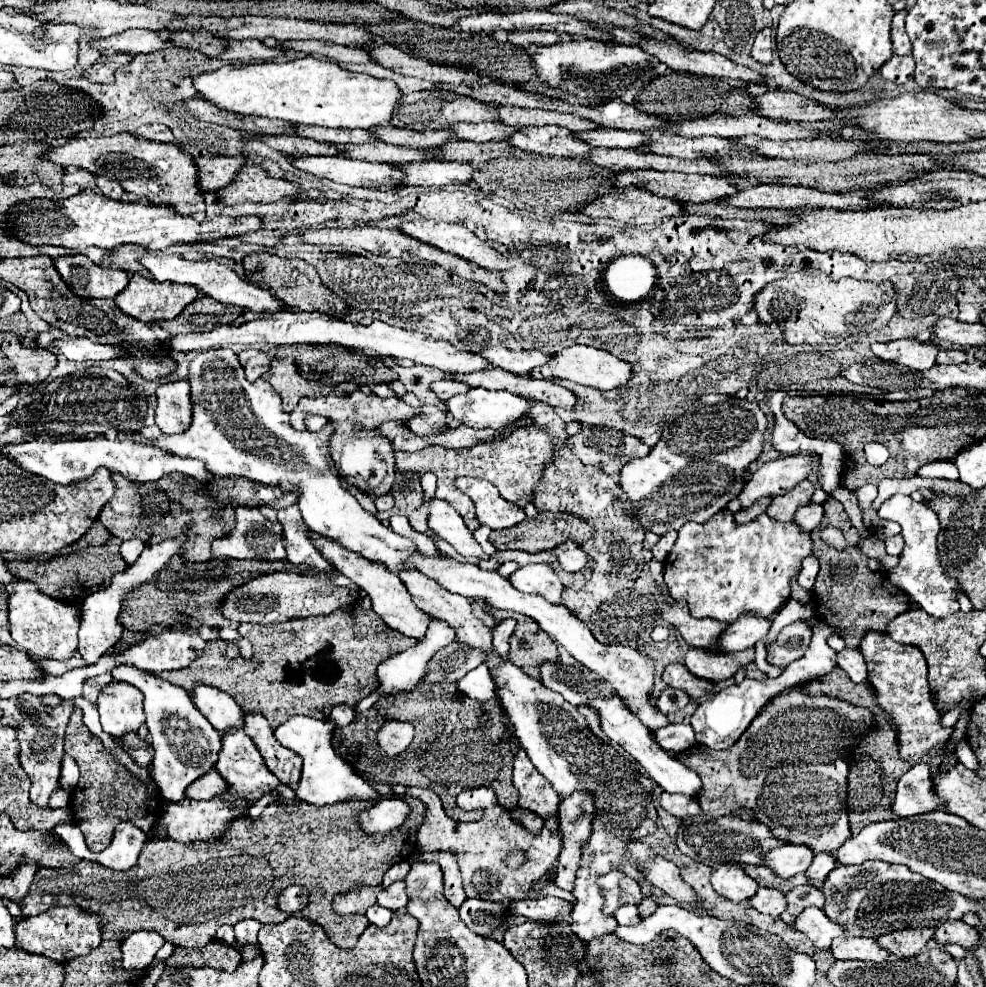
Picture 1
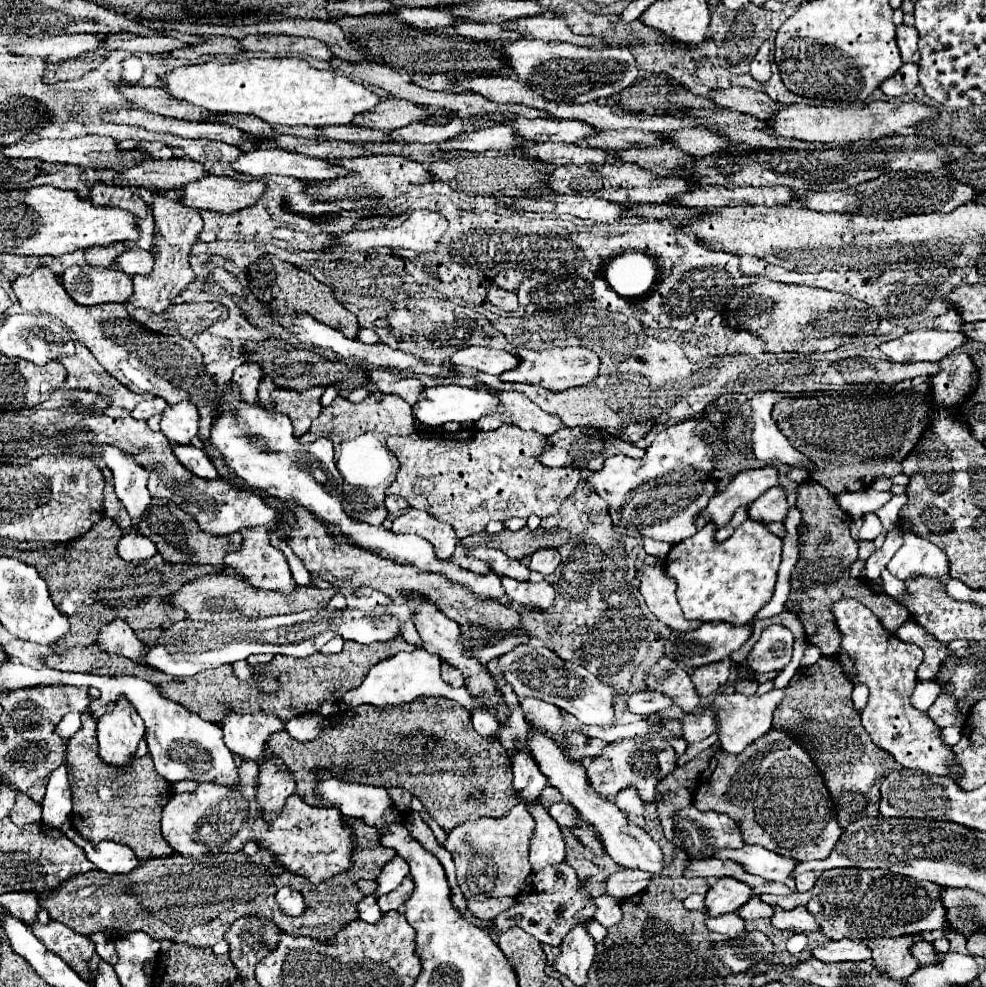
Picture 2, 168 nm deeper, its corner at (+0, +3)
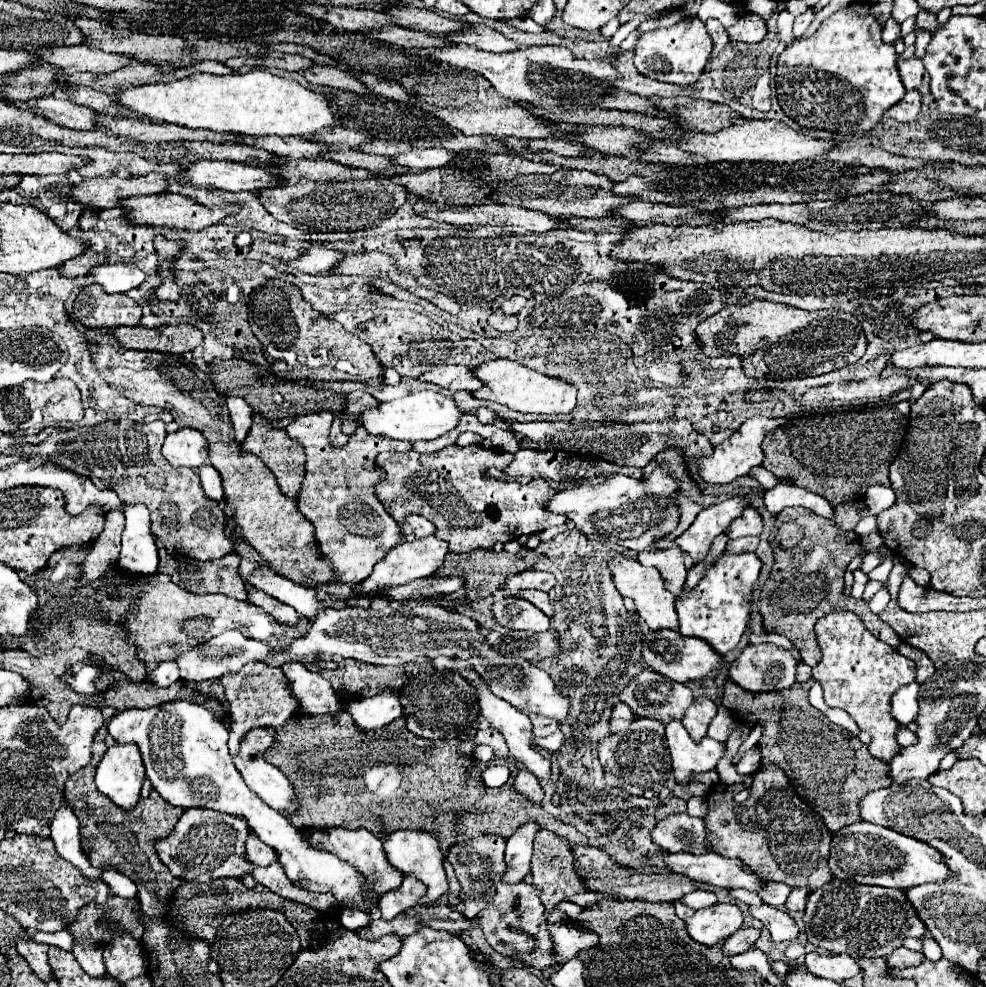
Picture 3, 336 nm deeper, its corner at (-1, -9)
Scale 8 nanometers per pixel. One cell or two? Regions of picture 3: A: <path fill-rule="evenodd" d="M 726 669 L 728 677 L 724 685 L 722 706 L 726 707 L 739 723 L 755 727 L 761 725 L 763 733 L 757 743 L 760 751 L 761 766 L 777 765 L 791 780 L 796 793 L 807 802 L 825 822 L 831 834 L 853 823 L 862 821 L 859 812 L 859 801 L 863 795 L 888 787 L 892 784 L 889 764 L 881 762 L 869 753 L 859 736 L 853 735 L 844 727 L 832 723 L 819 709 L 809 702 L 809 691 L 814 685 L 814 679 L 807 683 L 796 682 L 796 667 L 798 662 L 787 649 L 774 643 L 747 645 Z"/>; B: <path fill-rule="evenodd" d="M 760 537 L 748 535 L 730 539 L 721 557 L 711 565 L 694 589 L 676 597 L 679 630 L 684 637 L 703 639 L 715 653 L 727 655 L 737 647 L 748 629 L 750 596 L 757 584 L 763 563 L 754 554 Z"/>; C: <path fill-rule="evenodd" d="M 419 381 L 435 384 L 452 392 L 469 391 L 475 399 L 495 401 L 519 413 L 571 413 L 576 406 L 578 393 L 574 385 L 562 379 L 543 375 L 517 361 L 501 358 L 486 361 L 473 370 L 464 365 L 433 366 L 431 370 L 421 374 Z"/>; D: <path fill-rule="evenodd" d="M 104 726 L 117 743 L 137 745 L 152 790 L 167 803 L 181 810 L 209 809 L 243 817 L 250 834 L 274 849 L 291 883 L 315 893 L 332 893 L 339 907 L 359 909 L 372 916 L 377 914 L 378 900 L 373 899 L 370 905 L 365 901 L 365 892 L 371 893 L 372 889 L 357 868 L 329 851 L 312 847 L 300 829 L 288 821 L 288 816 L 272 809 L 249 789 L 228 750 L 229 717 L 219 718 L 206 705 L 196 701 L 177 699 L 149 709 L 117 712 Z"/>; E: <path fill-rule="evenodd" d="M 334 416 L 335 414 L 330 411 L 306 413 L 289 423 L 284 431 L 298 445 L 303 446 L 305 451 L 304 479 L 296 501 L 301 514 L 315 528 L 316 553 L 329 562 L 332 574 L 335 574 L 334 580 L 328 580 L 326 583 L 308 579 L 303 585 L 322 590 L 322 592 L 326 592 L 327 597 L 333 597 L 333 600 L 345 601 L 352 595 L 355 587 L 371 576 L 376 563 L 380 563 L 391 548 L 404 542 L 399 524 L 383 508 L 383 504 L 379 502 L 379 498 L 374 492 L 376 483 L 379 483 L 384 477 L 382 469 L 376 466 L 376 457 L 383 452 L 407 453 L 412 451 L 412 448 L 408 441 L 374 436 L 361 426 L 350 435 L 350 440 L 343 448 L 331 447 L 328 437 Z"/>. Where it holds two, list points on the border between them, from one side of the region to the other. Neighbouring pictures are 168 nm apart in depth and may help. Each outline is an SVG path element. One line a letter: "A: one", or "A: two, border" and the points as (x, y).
A: two, border (727, 679), (732, 680), (749, 692), (785, 689), (796, 682)
B: two, border (753, 553), (751, 551), (744, 551), (738, 554), (723, 554)
C: two, border (472, 370), (472, 373), (482, 385), (471, 393)
D: one
E: one

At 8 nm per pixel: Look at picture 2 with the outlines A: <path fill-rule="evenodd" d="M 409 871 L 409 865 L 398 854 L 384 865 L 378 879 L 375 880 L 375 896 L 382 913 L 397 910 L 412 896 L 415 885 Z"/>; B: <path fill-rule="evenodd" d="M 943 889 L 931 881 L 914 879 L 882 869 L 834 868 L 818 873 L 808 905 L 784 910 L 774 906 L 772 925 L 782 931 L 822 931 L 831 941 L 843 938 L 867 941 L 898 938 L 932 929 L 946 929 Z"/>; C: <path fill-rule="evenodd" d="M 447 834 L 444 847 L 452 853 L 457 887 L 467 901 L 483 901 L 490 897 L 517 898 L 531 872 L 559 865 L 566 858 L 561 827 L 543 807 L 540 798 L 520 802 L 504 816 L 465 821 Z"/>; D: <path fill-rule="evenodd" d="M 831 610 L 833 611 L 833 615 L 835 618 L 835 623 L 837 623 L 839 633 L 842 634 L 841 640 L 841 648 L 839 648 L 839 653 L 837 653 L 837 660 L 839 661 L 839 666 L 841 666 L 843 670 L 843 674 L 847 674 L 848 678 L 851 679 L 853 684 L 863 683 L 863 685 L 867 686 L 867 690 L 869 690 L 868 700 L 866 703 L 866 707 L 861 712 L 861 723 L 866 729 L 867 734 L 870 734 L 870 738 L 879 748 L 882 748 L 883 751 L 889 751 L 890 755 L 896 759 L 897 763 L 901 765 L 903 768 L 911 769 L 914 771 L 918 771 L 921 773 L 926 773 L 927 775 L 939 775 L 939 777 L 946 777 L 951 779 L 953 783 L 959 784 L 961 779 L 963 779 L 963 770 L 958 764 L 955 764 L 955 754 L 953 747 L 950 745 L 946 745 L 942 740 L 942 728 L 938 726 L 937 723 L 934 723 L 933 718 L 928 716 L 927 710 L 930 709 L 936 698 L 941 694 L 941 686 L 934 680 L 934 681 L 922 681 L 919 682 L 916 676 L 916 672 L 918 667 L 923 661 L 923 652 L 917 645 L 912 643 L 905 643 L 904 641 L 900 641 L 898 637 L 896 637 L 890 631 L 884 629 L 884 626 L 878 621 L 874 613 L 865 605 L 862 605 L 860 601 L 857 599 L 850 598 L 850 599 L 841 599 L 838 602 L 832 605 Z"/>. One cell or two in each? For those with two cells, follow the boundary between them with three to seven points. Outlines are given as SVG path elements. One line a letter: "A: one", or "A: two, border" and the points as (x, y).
A: two, border (409, 876), (406, 876), (395, 888), (377, 898)
B: two, border (804, 906), (818, 923), (821, 930)
C: two, border (525, 802), (527, 811), (535, 821), (535, 828), (528, 850), (528, 861), (531, 871)
D: two, border (918, 681), (911, 694), (910, 701), (917, 708), (926, 711)

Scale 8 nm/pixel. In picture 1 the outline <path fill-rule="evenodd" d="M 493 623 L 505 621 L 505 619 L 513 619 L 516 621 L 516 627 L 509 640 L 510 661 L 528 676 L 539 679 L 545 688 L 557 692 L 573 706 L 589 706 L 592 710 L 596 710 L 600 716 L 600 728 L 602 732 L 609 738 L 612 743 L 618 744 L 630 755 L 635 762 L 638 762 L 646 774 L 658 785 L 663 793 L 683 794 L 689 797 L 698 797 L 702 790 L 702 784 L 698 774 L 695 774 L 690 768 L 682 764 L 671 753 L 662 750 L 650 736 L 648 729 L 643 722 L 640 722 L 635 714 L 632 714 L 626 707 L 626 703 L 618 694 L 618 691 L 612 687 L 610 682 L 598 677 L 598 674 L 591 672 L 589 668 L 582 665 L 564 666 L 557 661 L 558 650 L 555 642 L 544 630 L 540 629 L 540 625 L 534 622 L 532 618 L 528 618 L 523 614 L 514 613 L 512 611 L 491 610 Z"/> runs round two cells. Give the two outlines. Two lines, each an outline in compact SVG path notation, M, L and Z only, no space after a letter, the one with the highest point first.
M491 610L493 623L513 619L516 627L509 640L510 661L528 676L539 679L539 666L544 662L555 662L558 659L558 650L555 642L540 625L523 614L512 611Z
M544 662L539 666L539 682L545 688L557 692L573 706L589 706L596 710L600 716L600 728L612 743L618 744L630 755L635 762L638 762L646 774L658 785L663 793L683 794L689 797L698 797L702 790L702 784L698 774L695 774L690 768L682 764L671 753L662 750L650 736L648 729L643 722L640 722L635 714L632 714L626 707L626 703L618 694L618 691L612 687L610 682L598 677L598 674L591 672L589 668L582 665L564 666L560 662Z

